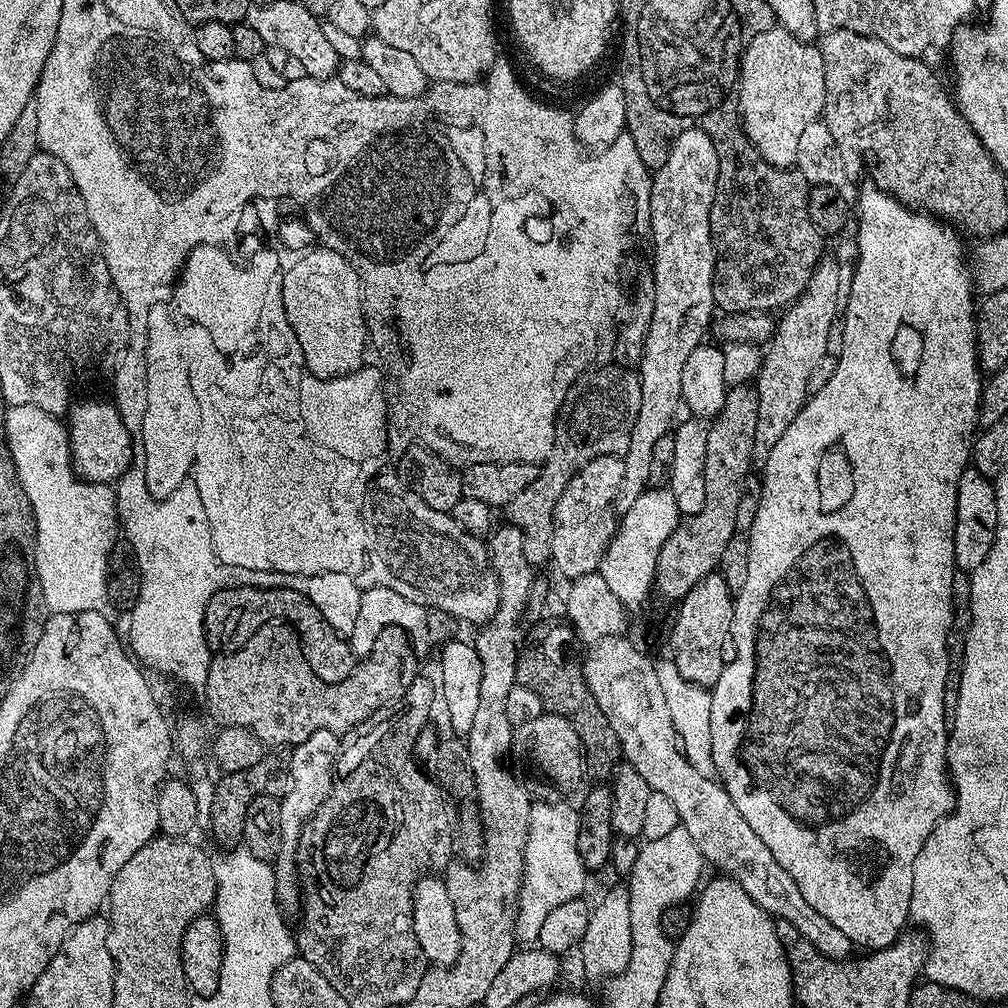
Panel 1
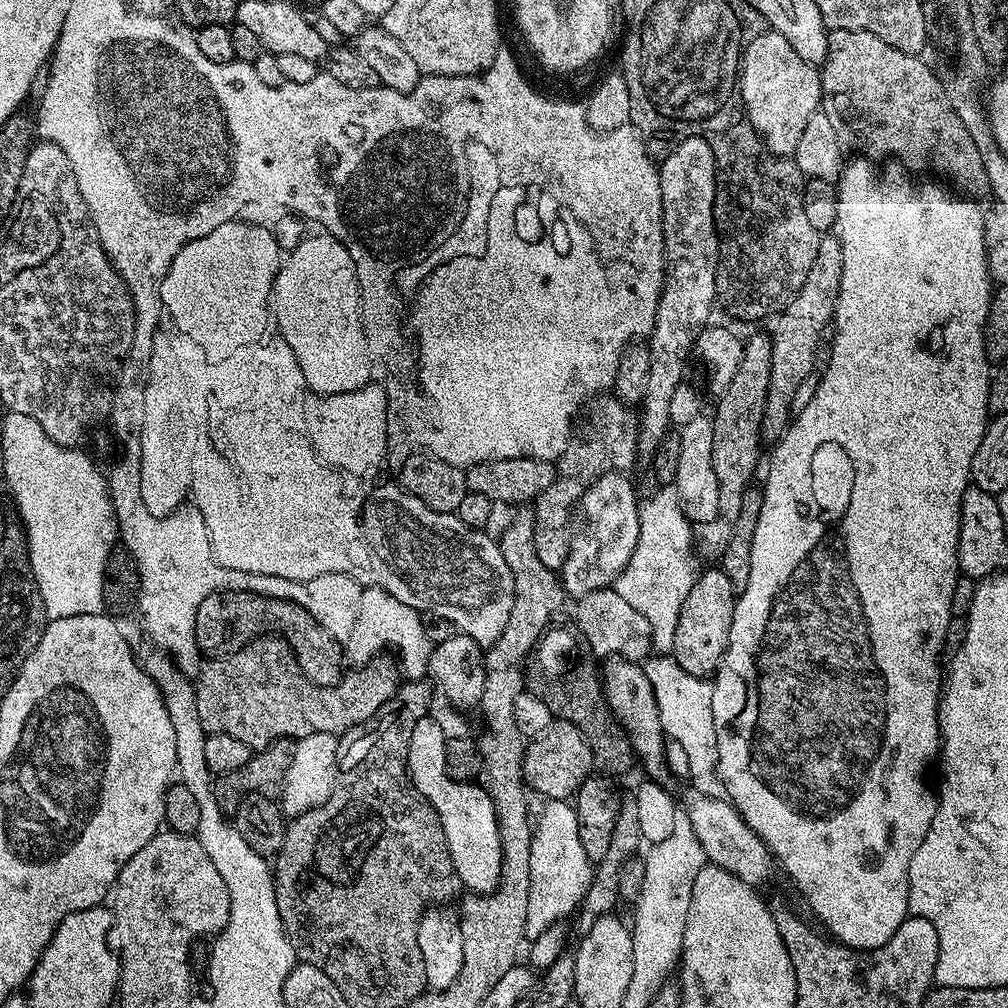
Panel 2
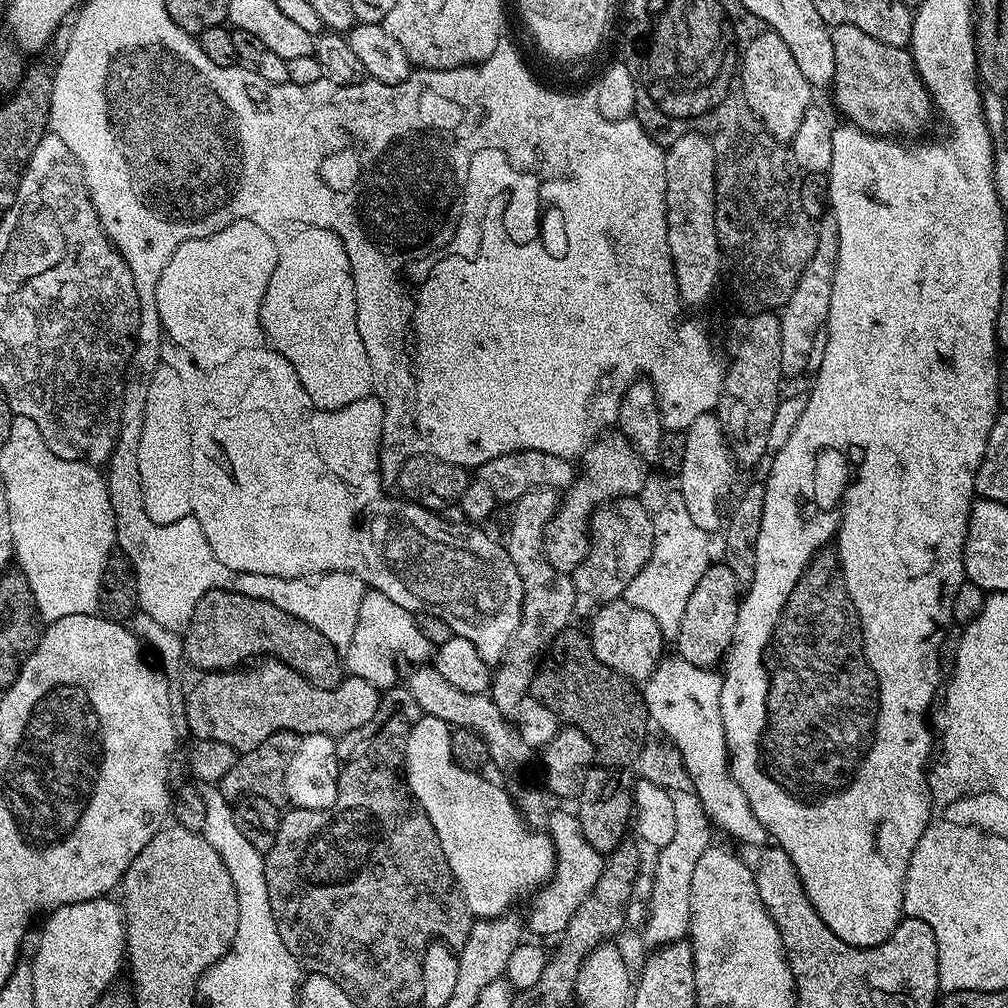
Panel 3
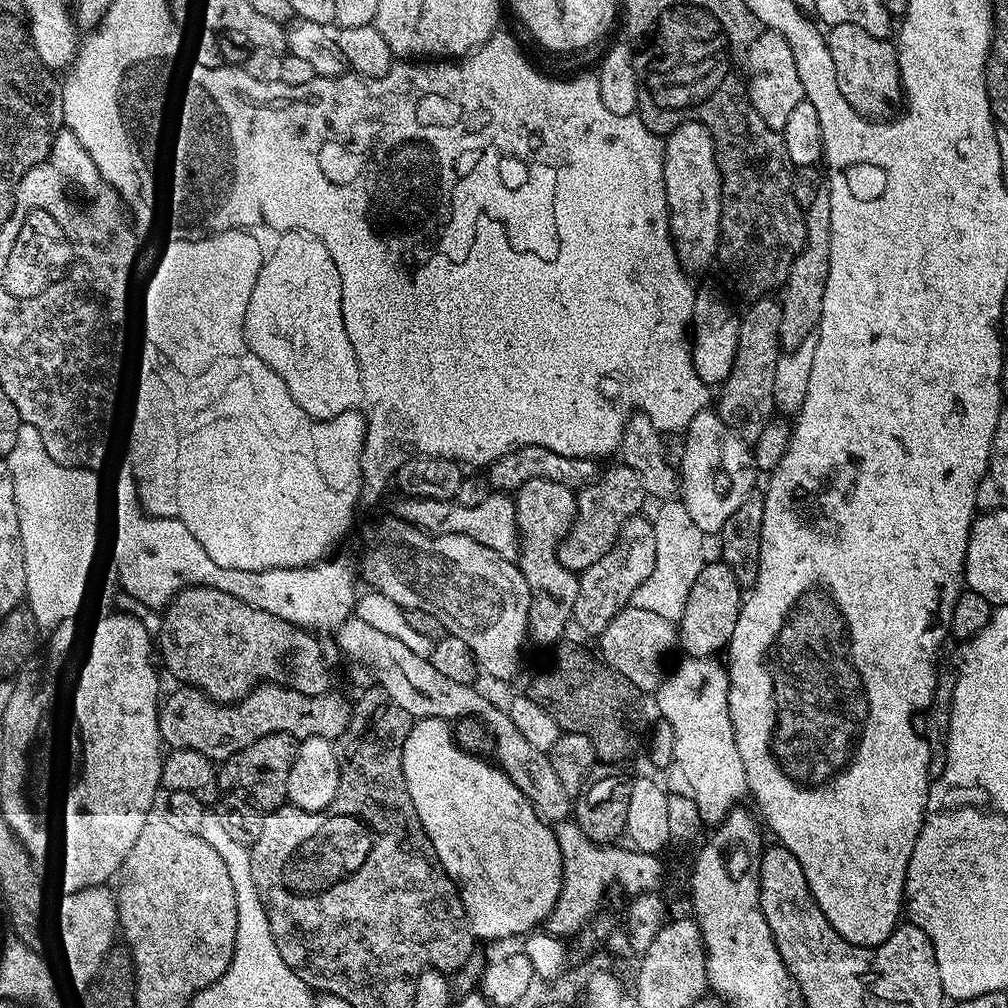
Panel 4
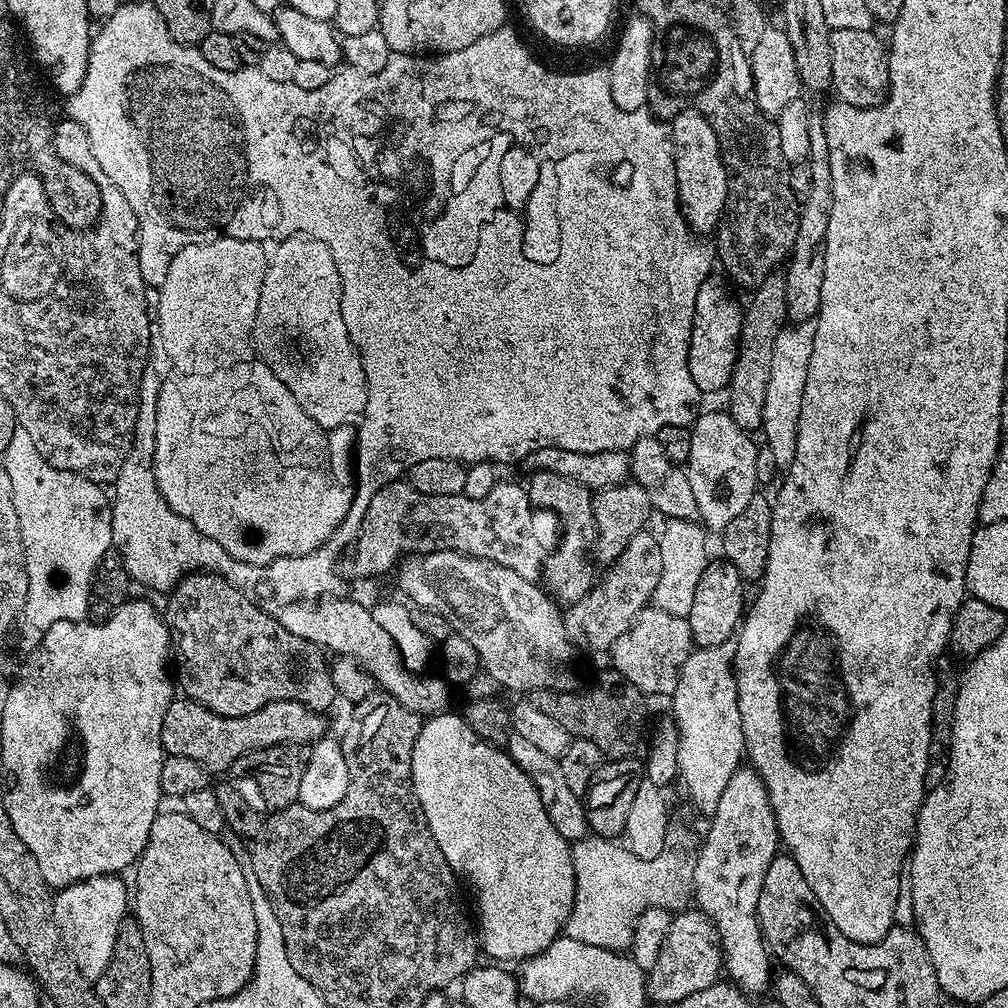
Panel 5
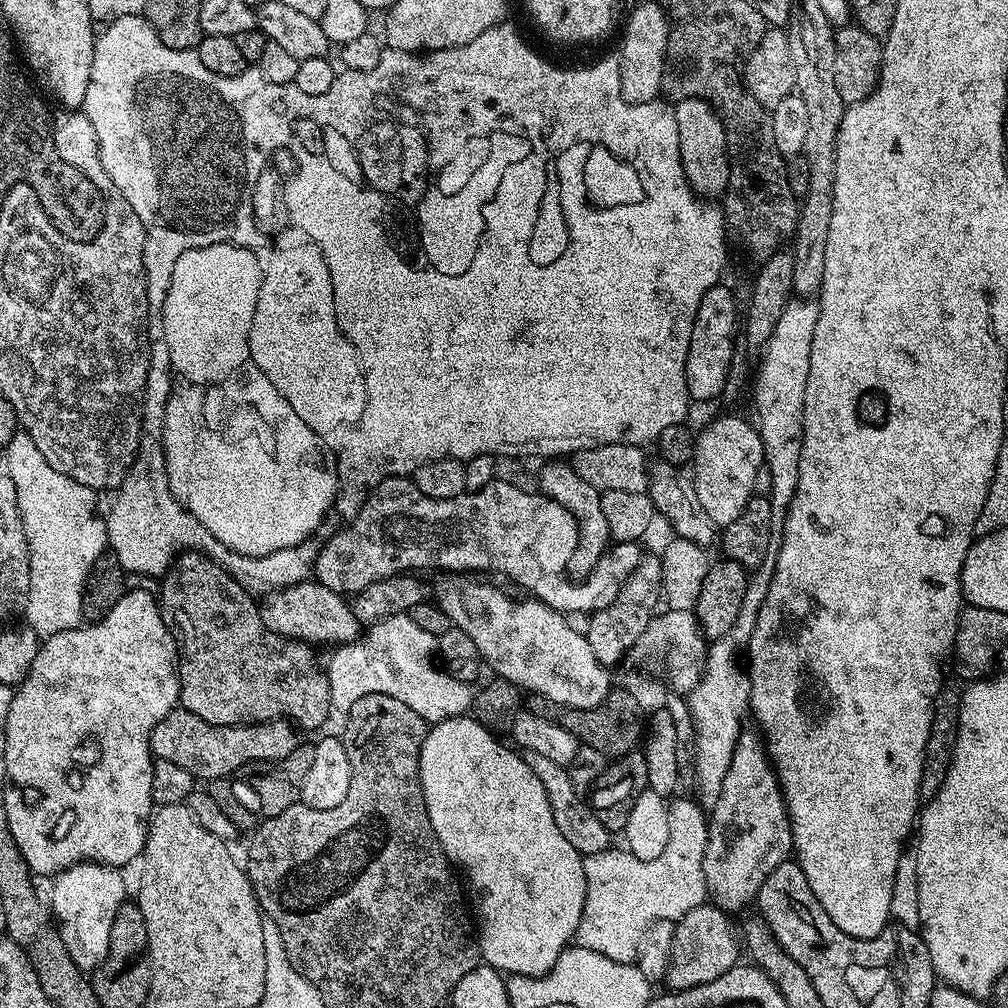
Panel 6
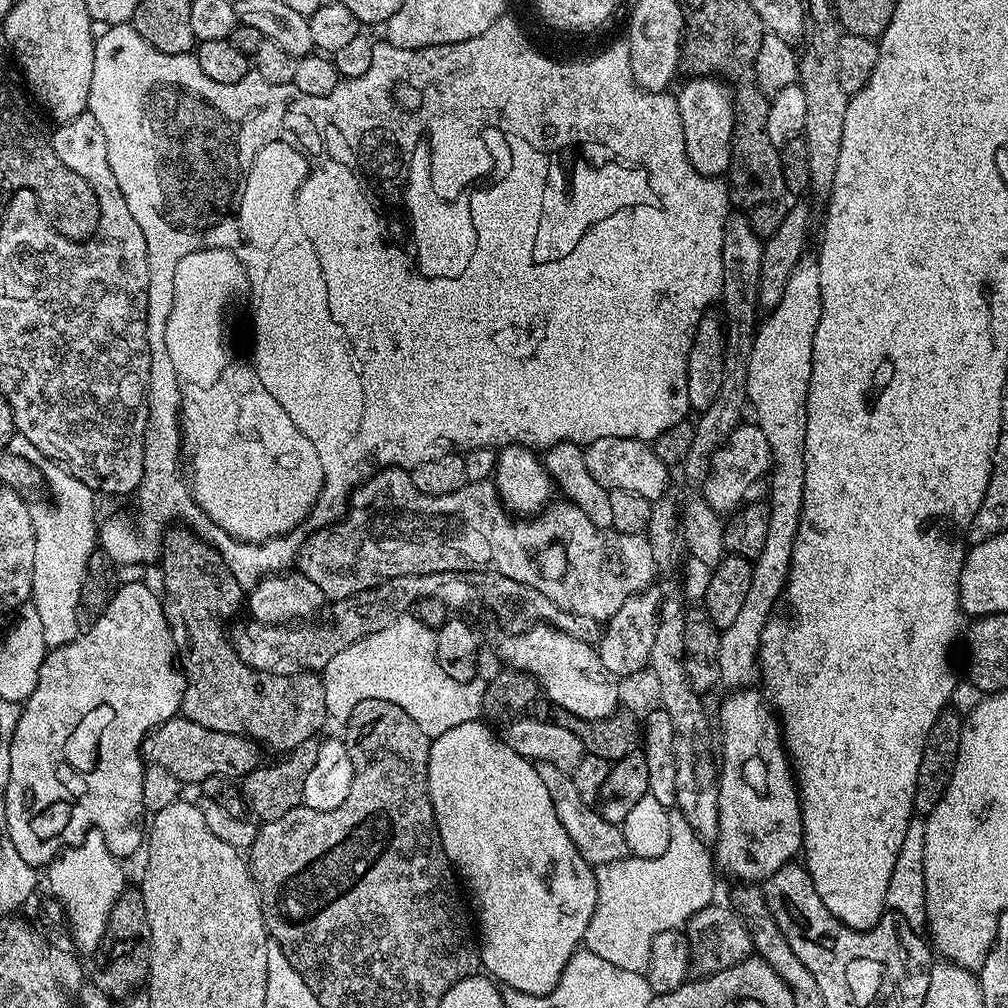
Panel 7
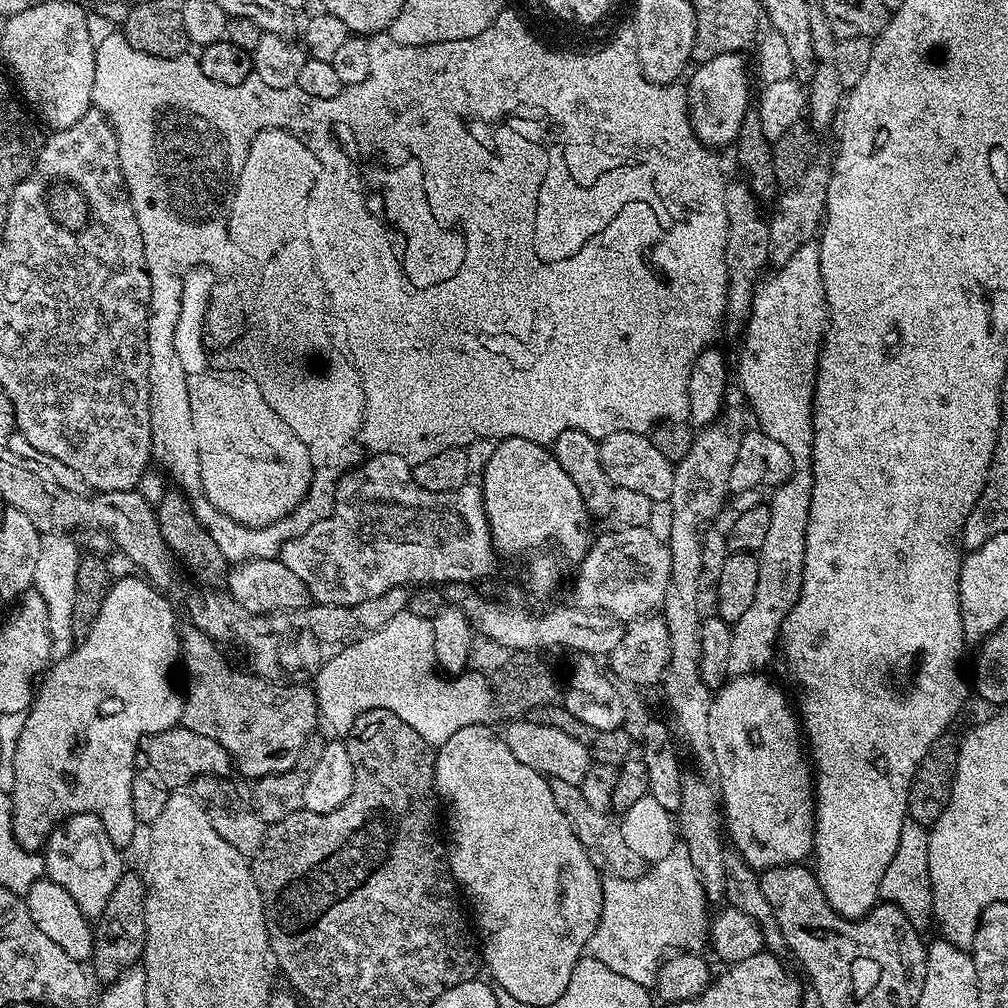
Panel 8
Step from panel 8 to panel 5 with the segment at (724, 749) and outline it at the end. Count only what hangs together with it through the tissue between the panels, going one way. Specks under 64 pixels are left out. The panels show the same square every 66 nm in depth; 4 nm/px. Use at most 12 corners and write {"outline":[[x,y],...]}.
{"outline":[[756,769],[730,778],[694,866],[726,972],[769,991],[758,894],[782,841]]}

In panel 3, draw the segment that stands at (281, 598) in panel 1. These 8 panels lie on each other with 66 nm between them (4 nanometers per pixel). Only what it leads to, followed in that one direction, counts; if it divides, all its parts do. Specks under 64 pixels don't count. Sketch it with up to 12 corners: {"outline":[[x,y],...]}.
{"outline":[[202,594],[183,659],[205,672],[257,658],[316,688],[345,679],[314,626],[246,594]]}

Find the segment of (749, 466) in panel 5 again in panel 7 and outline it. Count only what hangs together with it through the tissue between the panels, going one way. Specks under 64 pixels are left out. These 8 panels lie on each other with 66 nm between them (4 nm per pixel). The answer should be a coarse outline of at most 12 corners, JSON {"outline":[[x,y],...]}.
{"outline":[[757,423],[712,455],[703,499],[719,514],[743,505],[774,463]]}

